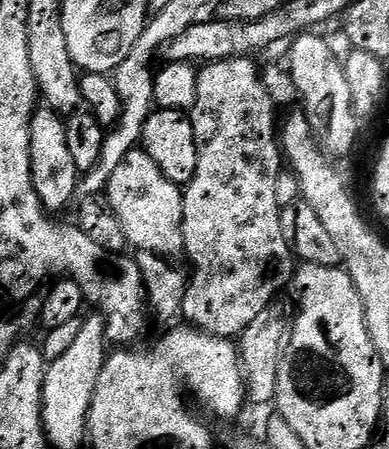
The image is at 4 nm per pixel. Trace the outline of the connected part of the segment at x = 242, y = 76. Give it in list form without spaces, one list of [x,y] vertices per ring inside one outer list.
[[[251,57],[227,58],[221,62],[209,62],[197,76],[197,95],[190,111],[194,136],[198,144],[198,168],[194,180],[183,187],[184,191],[184,254],[192,261],[192,274],[188,278],[188,291],[182,311],[183,317],[198,330],[207,334],[216,334],[219,338],[235,339],[243,335],[247,326],[254,326],[265,317],[264,309],[272,302],[272,297],[280,290],[280,285],[287,283],[294,273],[294,255],[288,238],[284,235],[284,225],[280,219],[282,207],[277,201],[277,181],[285,169],[286,159],[282,153],[282,138],[278,133],[278,107],[275,98],[268,91],[267,81],[262,77],[262,70],[255,66]]]

